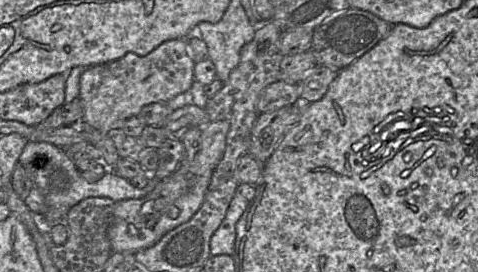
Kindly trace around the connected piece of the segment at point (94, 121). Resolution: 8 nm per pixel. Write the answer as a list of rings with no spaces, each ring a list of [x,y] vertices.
[[[180,38],[164,42],[146,56],[128,53],[123,58],[87,68],[80,77],[79,99],[84,114],[82,123],[102,133],[117,134],[122,124],[138,116],[142,108],[151,103],[177,103],[185,100],[194,82],[195,62],[188,54],[187,39]]]

